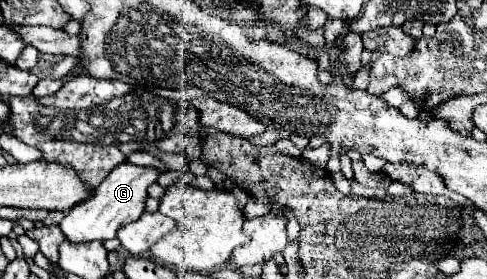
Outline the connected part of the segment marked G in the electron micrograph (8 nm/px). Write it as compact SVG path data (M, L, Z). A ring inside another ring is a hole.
M119 164L109 176L87 196L81 204L75 204L63 222L59 224L65 232L67 240L73 244L93 242L93 240L107 240L115 238L117 230L127 224L129 220L137 220L141 212L145 210L145 198L147 198L147 186L153 184L159 176L159 170L135 166L135 164Z

